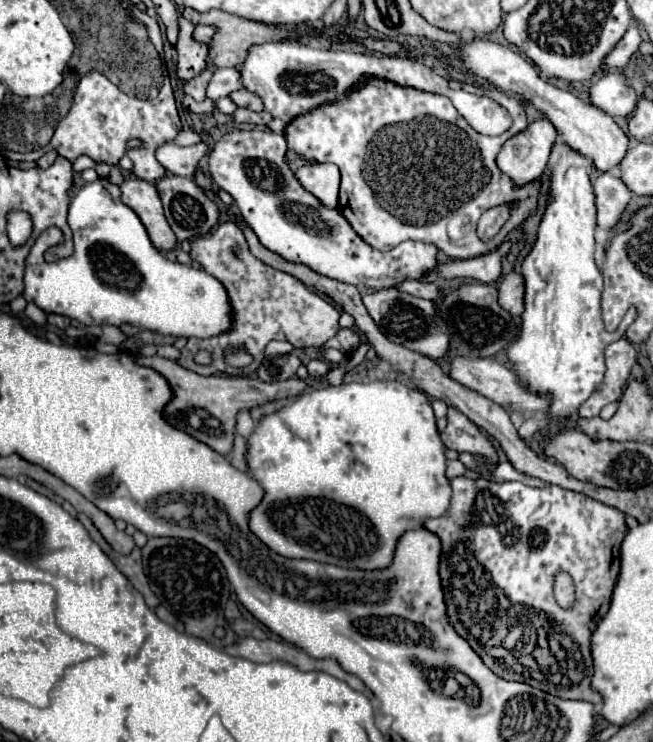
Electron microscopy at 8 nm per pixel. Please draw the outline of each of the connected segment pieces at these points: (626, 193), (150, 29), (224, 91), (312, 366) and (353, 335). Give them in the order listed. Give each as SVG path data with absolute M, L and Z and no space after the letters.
M601 173L595 179L595 205L597 205L597 225L601 229L613 229L629 199L631 199L631 191L625 187L625 183L611 175L611 173Z
M133 7L131 9L133 11L133 17L139 21L139 23L143 23L145 27L147 27L147 33L149 33L149 39L151 39L151 43L155 46L156 50L160 52L164 52L163 48L163 35L157 23L157 19L153 19L153 17L149 17L147 13L143 13L143 11L139 11L137 7Z
M215 69L207 85L207 97L209 99L227 97L231 91L237 91L237 89L241 89L237 69Z
M315 359L315 361L309 361L309 363L307 363L307 371L309 371L309 375L311 375L311 377L321 379L321 377L325 377L325 375L327 375L329 365L327 365L325 361L321 361L321 359Z
M341 329L333 339L329 339L329 343L323 345L323 349L335 347L343 353L351 353L353 349L357 349L357 345L359 345L359 333L355 329Z

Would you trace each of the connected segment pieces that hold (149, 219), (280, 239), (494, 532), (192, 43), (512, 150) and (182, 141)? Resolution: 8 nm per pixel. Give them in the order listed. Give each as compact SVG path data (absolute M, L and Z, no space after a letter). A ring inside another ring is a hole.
M125 179L119 185L119 189L121 189L121 201L137 213L137 217L141 219L141 223L149 233L151 243L159 251L175 249L177 239L165 221L161 199L157 195L155 185L143 179Z
M233 129L225 133L209 153L209 173L213 181L235 199L245 223L269 251L291 263L303 263L335 281L373 289L395 287L403 279L417 279L435 269L437 247L429 243L405 241L385 253L371 249L339 209L321 205L317 197L299 185L295 173L285 163L285 151L285 137L269 129Z
M453 477L453 479L449 479L449 483L453 489L449 511L441 517L425 519L423 527L427 531L435 533L441 541L439 575L441 575L441 587L443 587L451 627L473 647L473 651L483 659L483 663L497 677L507 679L507 681L529 683L531 687L537 687L559 699L581 699L581 701L599 705L601 695L591 689L593 657L591 657L591 649L589 649L589 639L591 639L591 633L595 631L599 619L609 611L611 593L613 593L613 587L615 587L615 581L619 575L619 549L621 549L621 541L627 533L625 515L615 507L603 505L591 497L585 497L583 493L575 493L575 491L569 491L569 489L563 489L557 485L547 485L545 489L533 489L533 487L527 487L517 481L493 483L487 479L473 481L467 477ZM557 571L567 571L575 581L577 599L575 599L575 607L571 611L563 611L553 599L553 575ZM457 599L467 599L469 611L473 613L473 617L483 619L487 623L487 627L491 623L495 633L509 631L509 615L513 615L513 611L529 611L529 607L533 607L535 611L541 611L545 615L551 615L555 625L563 633L549 635L549 641L539 641L535 637L521 635L521 639L529 639L529 641L517 643L515 659L511 661L513 635L493 635L493 631L489 633L485 623L473 623L471 613L467 613L467 609L459 609L459 607L465 607L467 603L461 605L461 603L457 603Z
M179 17L179 43L177 43L177 77L179 79L193 79L207 67L207 45L193 39L193 23Z
M539 119L503 145L497 157L497 165L505 175L513 179L517 187L541 179L547 169L555 139L555 127L547 119Z
M183 129L183 131L177 133L173 143L177 143L177 145L195 145L195 143L201 143L201 135L191 131L191 129Z

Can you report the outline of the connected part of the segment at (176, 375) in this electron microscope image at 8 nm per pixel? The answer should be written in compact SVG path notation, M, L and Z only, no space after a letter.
M137 357L135 363L143 365L143 367L151 367L167 379L167 383L173 391L173 399L163 409L165 421L171 427L185 431L193 439L209 445L213 451L217 451L221 455L227 455L233 447L237 409L251 409L255 405L263 405L277 397L295 397L307 387L299 379L289 379L289 381L281 381L281 383L261 383L259 379L251 379L251 377L229 377L229 375L203 377L203 375L197 375L183 367L179 373L179 365L175 361L163 359L163 357Z

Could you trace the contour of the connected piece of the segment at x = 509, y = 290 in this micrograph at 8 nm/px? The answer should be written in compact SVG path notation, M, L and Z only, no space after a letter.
M509 273L499 285L499 303L509 315L519 317L523 311L523 277L519 273Z

